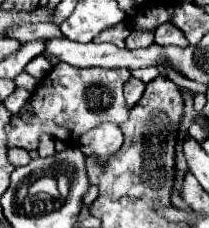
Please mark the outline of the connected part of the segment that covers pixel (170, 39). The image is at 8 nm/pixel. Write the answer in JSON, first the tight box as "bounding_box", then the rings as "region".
{"bounding_box":[154,23,188,47],"region":[[[164,23],[154,31],[154,41],[158,45],[178,45],[178,47],[186,47],[188,39],[184,37],[184,33],[174,25],[174,23]]]}

